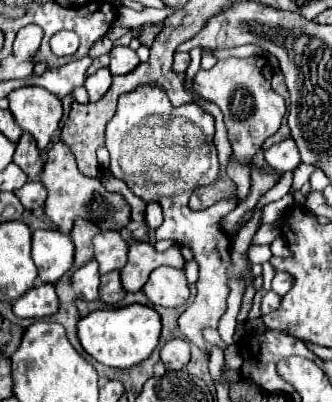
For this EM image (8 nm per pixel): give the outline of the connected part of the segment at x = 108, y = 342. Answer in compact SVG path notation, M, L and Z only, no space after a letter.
M129 304L123 308L93 310L77 324L77 336L83 350L99 364L111 368L131 368L143 362L157 346L161 334L161 316L143 304Z

